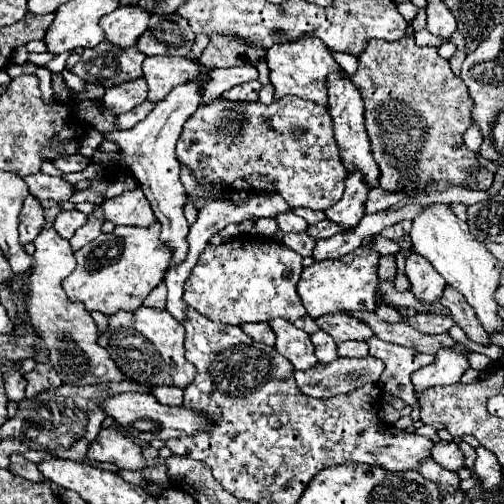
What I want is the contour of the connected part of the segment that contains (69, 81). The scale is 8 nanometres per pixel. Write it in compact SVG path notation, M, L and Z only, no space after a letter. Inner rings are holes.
M65 68L60 74L63 76L66 85L70 89L73 89L77 92L81 92L85 89L86 82L75 75L71 69Z

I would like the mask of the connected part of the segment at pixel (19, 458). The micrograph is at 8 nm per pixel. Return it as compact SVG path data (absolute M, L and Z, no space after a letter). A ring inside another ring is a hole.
M13 453L13 455L11 455L9 471L11 471L13 475L19 475L19 477L23 477L23 479L27 479L27 481L33 481L33 483L41 483L41 481L45 479L45 477L39 473L37 465L31 463L31 461L27 461L21 453Z

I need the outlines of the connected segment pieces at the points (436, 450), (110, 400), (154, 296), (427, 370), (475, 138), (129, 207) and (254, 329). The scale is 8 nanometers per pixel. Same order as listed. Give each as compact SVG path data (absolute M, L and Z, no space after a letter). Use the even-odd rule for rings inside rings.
M447 441L435 443L435 447L431 451L431 457L441 467L445 467L445 469L449 469L453 473L457 473L463 467L463 453L459 451L459 447L457 447L455 441L451 441L451 443L447 443Z
M129 391L129 393L115 395L115 397L111 395L105 401L101 401L101 409L105 411L107 417L111 417L125 431L127 437L141 439L141 441L153 441L153 439L167 441L171 437L183 437L183 435L197 433L197 429L209 429L209 419L205 419L205 415L193 413L185 407L161 405L151 393Z
M162 281L147 296L147 298L143 302L143 305L147 307L165 309L166 298L167 298L167 288L166 288L165 282Z
M455 343L451 347L443 347L435 353L435 361L427 367L421 367L413 373L411 381L415 391L423 391L435 385L451 385L459 383L461 375L469 369L469 359L465 353L473 353L467 345Z
M471 125L471 127L463 133L463 143L465 143L465 147L471 149L471 151L475 151L475 153L479 151L481 141L483 141L483 137L481 137L481 131L477 131L477 125Z
M139 187L131 189L131 191L125 191L119 197L105 199L101 207L103 207L105 217L109 221L113 221L115 225L149 227L149 225L153 225L157 221Z
M245 323L241 325L241 329L255 341L265 343L265 345L275 345L275 333L271 331L271 327L267 323Z

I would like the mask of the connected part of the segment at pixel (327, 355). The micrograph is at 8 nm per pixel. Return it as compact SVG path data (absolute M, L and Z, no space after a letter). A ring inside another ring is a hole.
M317 331L311 335L311 343L315 347L315 355L321 363L331 363L337 359L337 345L333 341L333 337L329 337L323 331Z

